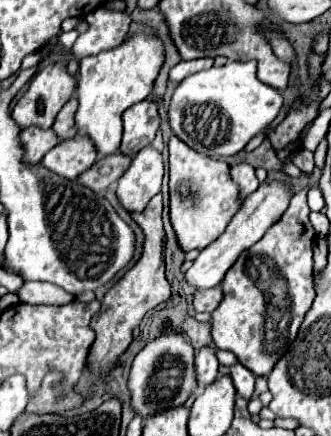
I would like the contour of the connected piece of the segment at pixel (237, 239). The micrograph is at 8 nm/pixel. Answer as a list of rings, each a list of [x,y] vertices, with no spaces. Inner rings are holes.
[[[270,182],[270,184],[262,184],[254,194],[250,194],[244,200],[244,206],[240,208],[240,212],[230,220],[230,224],[226,226],[226,230],[212,242],[212,246],[208,246],[206,250],[202,250],[198,254],[198,258],[194,260],[194,264],[188,268],[188,272],[184,274],[186,282],[194,288],[214,288],[224,280],[226,270],[240,258],[240,254],[244,250],[248,250],[254,242],[258,242],[262,238],[262,234],[280,220],[280,216],[284,214],[284,210],[288,208],[292,198],[292,192],[288,190],[286,184],[282,182]]]

